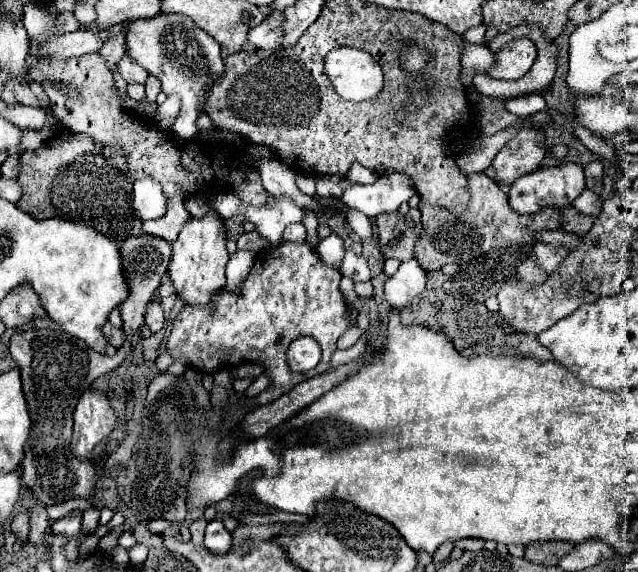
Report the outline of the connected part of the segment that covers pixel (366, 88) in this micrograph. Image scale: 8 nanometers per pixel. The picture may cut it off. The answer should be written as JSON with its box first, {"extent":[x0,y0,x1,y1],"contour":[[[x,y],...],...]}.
{"extent":[327,50,383,102],"contour":[[[349,50],[355,56],[331,56],[327,76],[331,78],[339,96],[363,102],[373,100],[383,88],[383,72],[379,62],[365,50]]]}

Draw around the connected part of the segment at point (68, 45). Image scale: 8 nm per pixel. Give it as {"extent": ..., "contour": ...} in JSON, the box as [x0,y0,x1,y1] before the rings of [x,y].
{"extent":[43,30,103,58],"contour":[[[77,30],[59,38],[51,38],[43,48],[43,56],[51,58],[73,58],[83,56],[91,52],[99,52],[103,46],[103,40],[91,32],[91,30]]]}

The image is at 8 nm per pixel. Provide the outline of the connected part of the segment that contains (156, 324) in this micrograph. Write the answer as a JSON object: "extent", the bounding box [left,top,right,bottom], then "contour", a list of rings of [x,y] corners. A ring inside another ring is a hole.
{"extent":[145,302,163,332],"contour":[[[151,302],[153,306],[145,314],[145,324],[151,332],[159,332],[163,328],[163,310],[159,308],[159,302]]]}

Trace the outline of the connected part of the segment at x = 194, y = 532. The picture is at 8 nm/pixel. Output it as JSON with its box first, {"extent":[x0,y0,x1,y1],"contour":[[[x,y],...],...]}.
{"extent":[189,518,207,544],"contour":[[[201,518],[201,520],[195,520],[189,524],[189,530],[191,530],[191,542],[193,544],[203,544],[203,532],[205,532],[205,526],[207,526],[207,520]]]}

